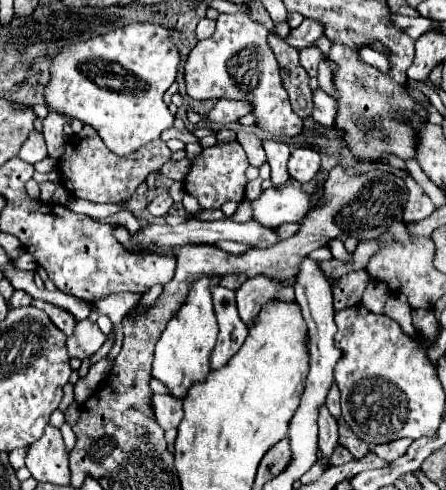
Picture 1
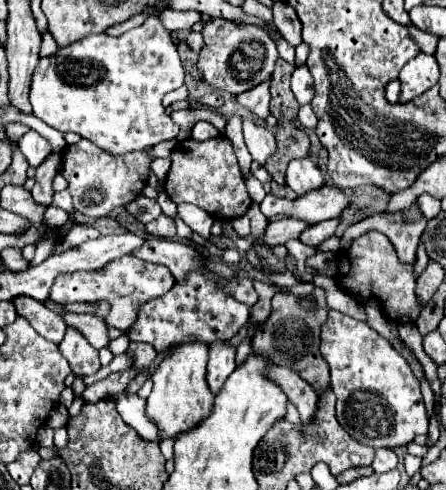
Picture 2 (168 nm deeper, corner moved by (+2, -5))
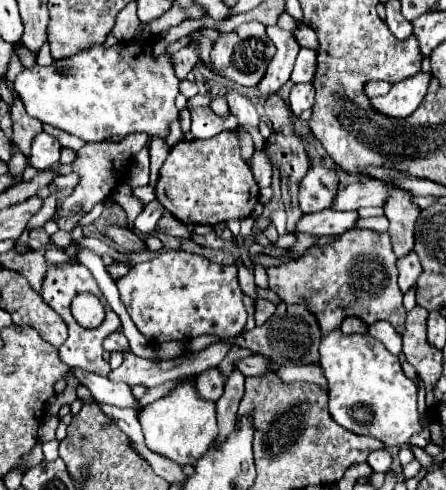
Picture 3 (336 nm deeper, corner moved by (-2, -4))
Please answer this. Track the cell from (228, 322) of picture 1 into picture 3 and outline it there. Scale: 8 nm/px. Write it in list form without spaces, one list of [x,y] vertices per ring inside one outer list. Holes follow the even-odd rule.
[[[209,368],[197,376],[197,386],[199,386],[199,394],[203,394],[203,398],[215,402],[223,394],[225,378],[219,368]]]

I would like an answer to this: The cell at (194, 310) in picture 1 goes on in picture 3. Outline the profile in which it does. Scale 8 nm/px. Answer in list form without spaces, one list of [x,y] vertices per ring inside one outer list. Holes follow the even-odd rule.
[[[195,376],[183,378],[175,384],[175,388],[165,394],[163,398],[147,404],[139,412],[139,422],[143,426],[145,442],[157,454],[163,454],[177,464],[191,464],[195,466],[197,458],[207,452],[207,446],[217,438],[217,406],[211,400],[203,400],[195,386]]]

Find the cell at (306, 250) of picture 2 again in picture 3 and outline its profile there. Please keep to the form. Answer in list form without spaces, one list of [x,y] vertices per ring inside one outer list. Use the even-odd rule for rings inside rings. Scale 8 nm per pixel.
[[[277,210],[277,212],[273,212],[273,214],[271,214],[270,218],[272,223],[275,225],[278,234],[280,236],[286,235],[286,212],[283,212],[283,210]]]

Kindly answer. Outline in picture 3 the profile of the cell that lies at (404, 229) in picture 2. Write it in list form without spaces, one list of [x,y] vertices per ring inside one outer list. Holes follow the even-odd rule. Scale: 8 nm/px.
[[[409,252],[407,256],[401,256],[397,260],[397,270],[399,270],[399,288],[407,292],[419,278],[421,274],[421,262],[415,252]]]

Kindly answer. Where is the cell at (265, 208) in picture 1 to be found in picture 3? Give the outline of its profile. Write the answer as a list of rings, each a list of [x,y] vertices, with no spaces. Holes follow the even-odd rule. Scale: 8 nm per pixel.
[[[365,180],[349,184],[333,198],[333,210],[359,210],[361,206],[383,206],[387,200],[387,186],[381,180]]]

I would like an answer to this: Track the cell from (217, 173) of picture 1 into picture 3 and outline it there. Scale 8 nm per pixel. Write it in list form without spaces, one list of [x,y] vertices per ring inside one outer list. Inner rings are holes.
[[[221,132],[209,140],[181,140],[161,166],[157,200],[185,224],[219,224],[251,216],[259,202],[259,186],[251,168],[241,158],[239,142],[233,132]]]

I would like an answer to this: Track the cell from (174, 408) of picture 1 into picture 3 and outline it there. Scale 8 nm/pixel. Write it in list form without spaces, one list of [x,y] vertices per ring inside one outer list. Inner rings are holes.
[[[71,368],[71,372],[75,374],[75,378],[85,384],[93,398],[99,404],[109,404],[109,406],[117,406],[117,408],[131,408],[135,412],[139,412],[139,400],[133,396],[131,386],[127,386],[125,382],[113,382],[105,376],[97,376],[97,374],[87,374],[85,370],[75,370]]]

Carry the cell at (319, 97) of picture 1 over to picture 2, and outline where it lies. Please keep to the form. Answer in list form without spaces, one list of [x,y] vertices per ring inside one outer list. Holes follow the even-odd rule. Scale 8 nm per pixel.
[[[303,105],[303,107],[299,107],[299,115],[297,115],[297,119],[299,119],[299,123],[301,123],[303,127],[311,127],[311,129],[313,129],[313,127],[317,125],[317,117],[315,117],[311,105]]]

